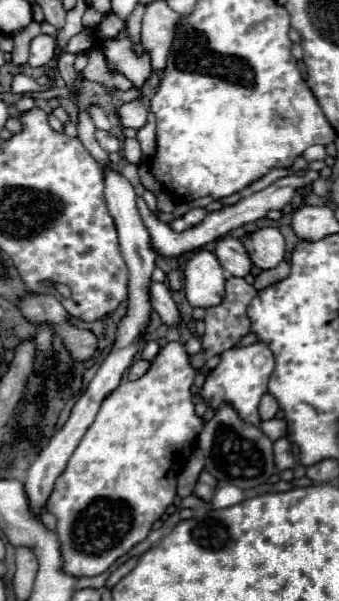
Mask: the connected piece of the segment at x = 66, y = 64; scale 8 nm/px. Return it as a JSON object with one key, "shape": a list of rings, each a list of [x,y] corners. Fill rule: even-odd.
{"shape":[[[62,52],[60,54],[60,60],[58,60],[58,72],[60,72],[60,76],[64,78],[64,82],[68,84],[68,86],[72,86],[74,82],[76,82],[76,70],[74,70],[74,54],[70,54],[70,52]]]}

